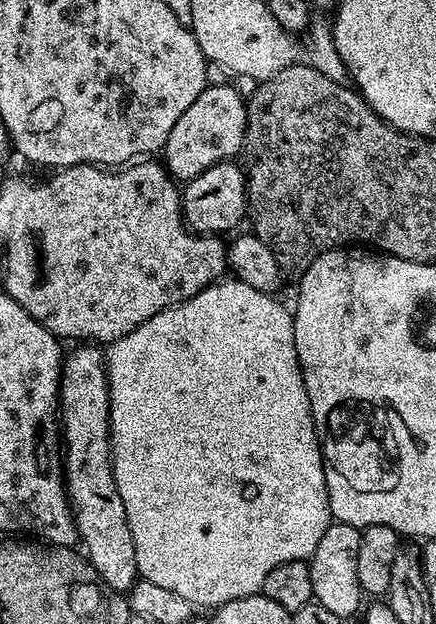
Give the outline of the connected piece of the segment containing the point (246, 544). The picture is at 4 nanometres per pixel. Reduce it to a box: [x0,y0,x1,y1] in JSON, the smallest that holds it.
[105,276,332,608]

